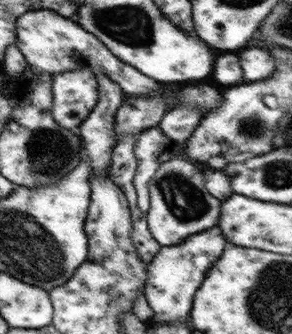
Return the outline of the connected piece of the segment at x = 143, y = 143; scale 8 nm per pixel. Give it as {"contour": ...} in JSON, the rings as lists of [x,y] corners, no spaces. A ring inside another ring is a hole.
{"contour":[[[157,127],[139,133],[135,144],[137,172],[134,177],[134,188],[138,196],[138,207],[147,213],[149,210],[149,184],[159,164],[173,160],[173,156],[181,156],[183,143],[173,141]]]}

